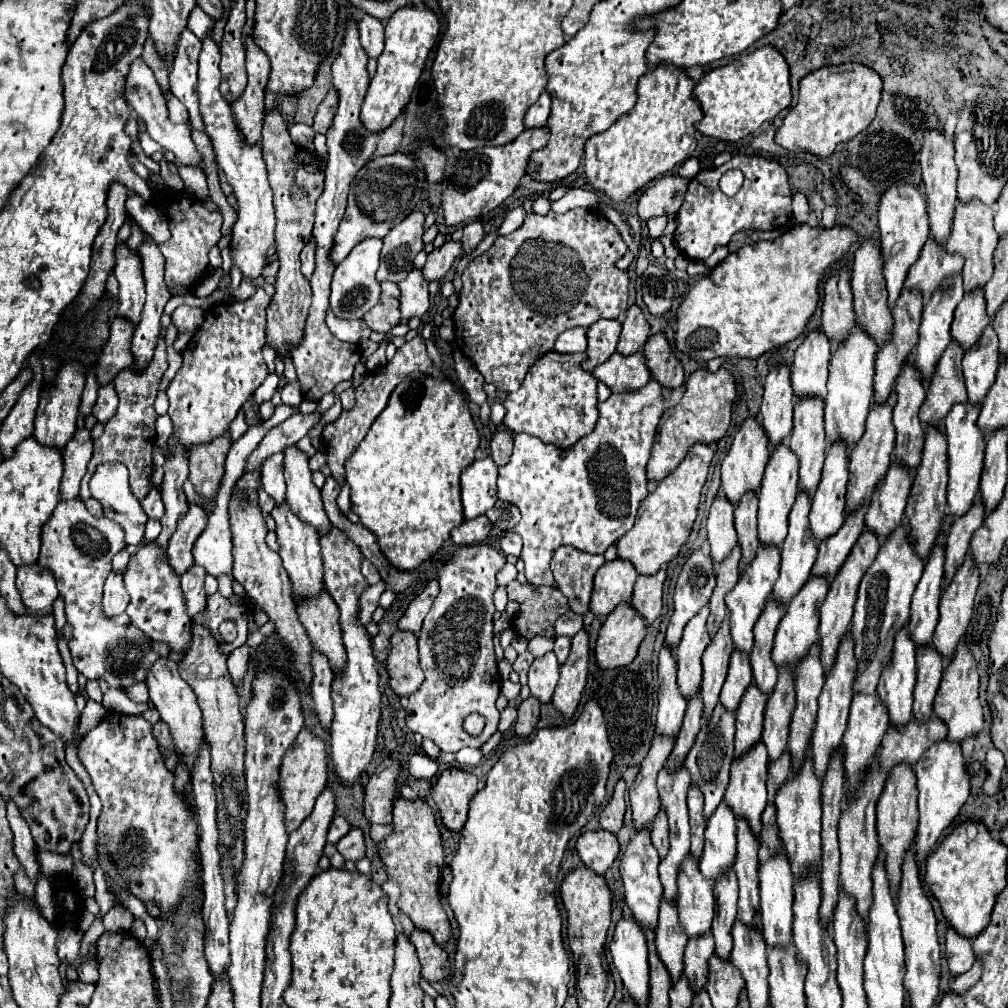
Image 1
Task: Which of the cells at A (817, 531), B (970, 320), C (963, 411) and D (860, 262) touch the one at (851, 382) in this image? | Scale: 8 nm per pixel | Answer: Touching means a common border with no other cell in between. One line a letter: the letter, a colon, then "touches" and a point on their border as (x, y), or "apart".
A: touches (840, 441)
B: apart
C: apart
D: touches (867, 334)

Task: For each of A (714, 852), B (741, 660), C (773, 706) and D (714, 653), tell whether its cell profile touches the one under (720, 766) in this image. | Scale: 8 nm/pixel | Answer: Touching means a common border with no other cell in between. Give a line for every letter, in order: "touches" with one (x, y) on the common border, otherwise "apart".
A: touches (714, 811)
B: touches (726, 708)
C: apart
D: touches (712, 710)

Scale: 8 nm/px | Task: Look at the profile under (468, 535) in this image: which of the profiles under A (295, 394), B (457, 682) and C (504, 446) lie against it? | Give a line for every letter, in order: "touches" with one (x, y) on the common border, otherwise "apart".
A: apart
B: touches (473, 544)
C: apart

